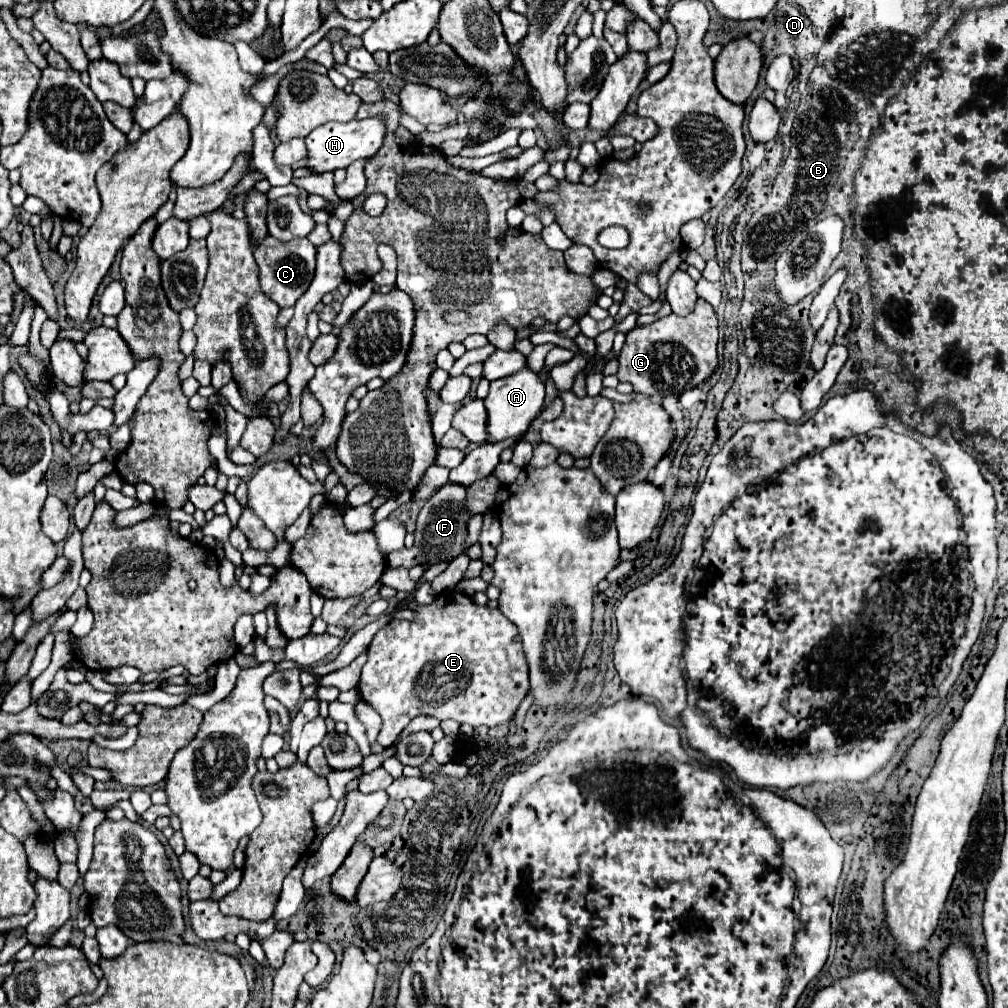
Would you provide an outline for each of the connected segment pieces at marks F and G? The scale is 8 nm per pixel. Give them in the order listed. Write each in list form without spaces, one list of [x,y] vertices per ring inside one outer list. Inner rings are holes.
[[[448,482],[428,498],[418,514],[414,530],[414,546],[388,556],[388,566],[432,566],[442,560],[456,558],[466,552],[470,512],[466,510],[466,486]]]
[[[698,298],[694,312],[688,316],[668,314],[648,326],[636,326],[626,334],[626,342],[620,350],[618,380],[630,382],[634,392],[652,398],[666,398],[670,394],[682,394],[702,384],[718,366],[718,318],[706,300]]]

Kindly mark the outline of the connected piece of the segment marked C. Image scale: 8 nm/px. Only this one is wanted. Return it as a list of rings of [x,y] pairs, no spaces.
[[[268,236],[260,246],[256,246],[254,258],[260,266],[262,292],[266,292],[266,296],[270,296],[280,308],[294,306],[296,300],[302,296],[302,292],[306,292],[306,288],[310,286],[310,280],[314,278],[316,248],[310,244],[308,238],[280,242]]]

